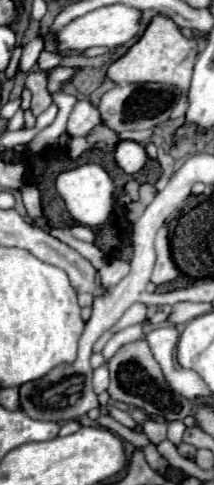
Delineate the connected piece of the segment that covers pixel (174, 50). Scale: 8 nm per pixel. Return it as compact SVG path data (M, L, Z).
M155 16L151 20L151 24L147 26L145 34L141 36L141 40L123 58L119 58L117 62L113 62L109 66L107 76L115 84L161 82L161 84L173 84L179 90L187 90L191 84L195 58L197 58L197 42L193 38L185 38L181 34L179 26L175 26L175 22L171 22L171 18Z

